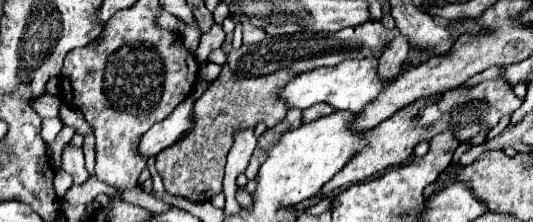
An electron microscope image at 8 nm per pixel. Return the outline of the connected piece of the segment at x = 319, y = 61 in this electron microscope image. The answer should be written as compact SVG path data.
M366 21L356 27L340 29L338 33L302 31L294 35L266 37L260 43L232 49L220 77L194 103L196 127L176 145L158 153L156 169L166 191L190 201L210 201L210 197L222 191L226 153L232 147L234 129L254 127L258 121L264 121L266 127L280 123L288 107L276 93L288 83L288 79L308 69L338 65L344 59L380 57L380 51L384 51L396 35L400 35L398 29L388 31L380 21Z

